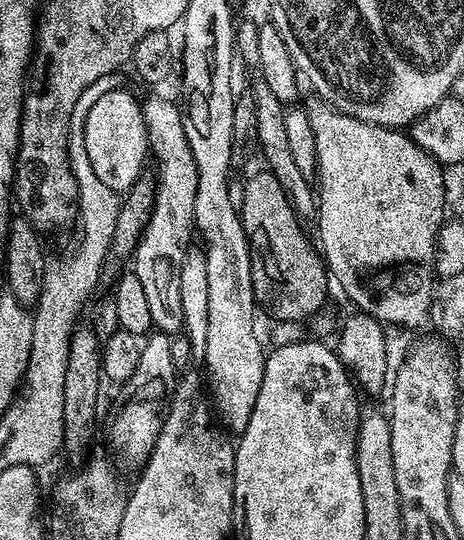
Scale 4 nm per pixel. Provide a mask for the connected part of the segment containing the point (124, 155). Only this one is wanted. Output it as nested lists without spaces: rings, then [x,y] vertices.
[[[119,88],[95,100],[94,107],[86,116],[85,127],[90,167],[94,167],[94,175],[98,175],[98,179],[118,195],[127,193],[135,181],[141,180],[144,159],[150,155],[144,110],[141,102],[136,102],[135,95],[127,91],[127,88]]]

